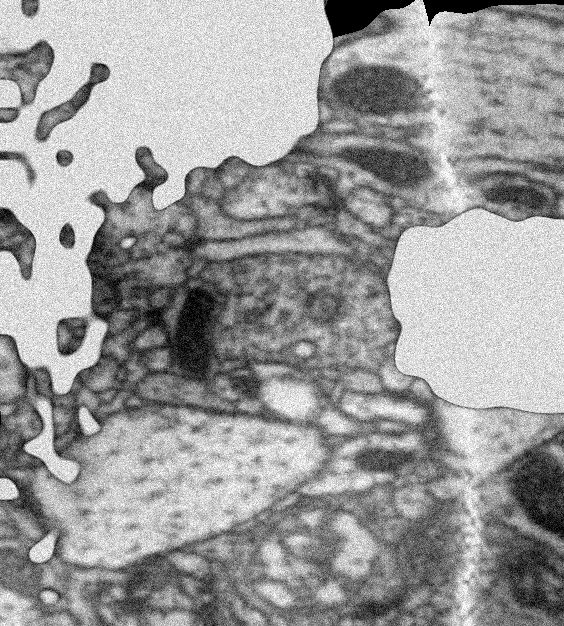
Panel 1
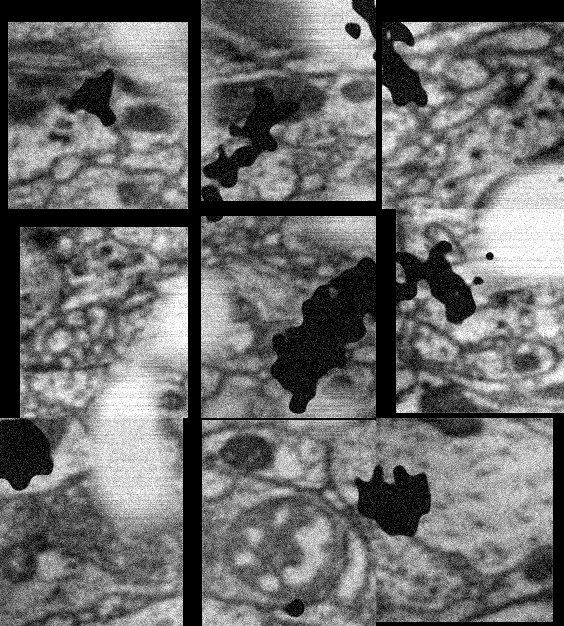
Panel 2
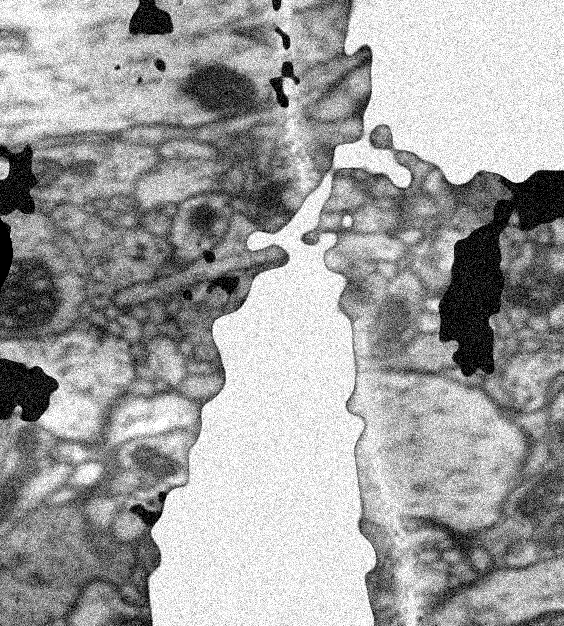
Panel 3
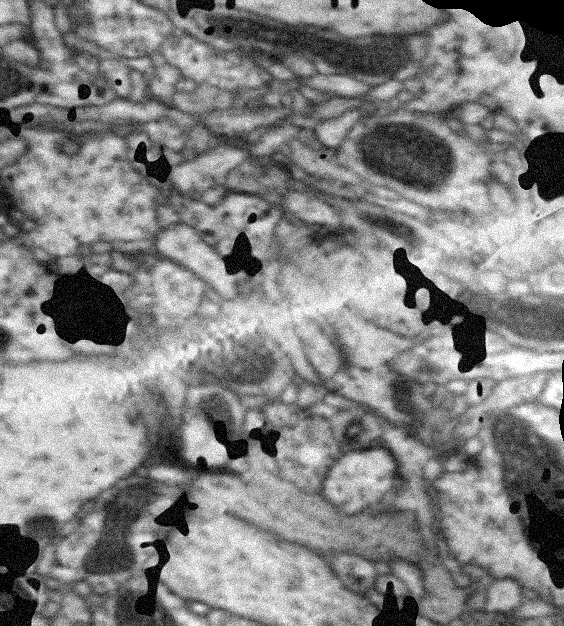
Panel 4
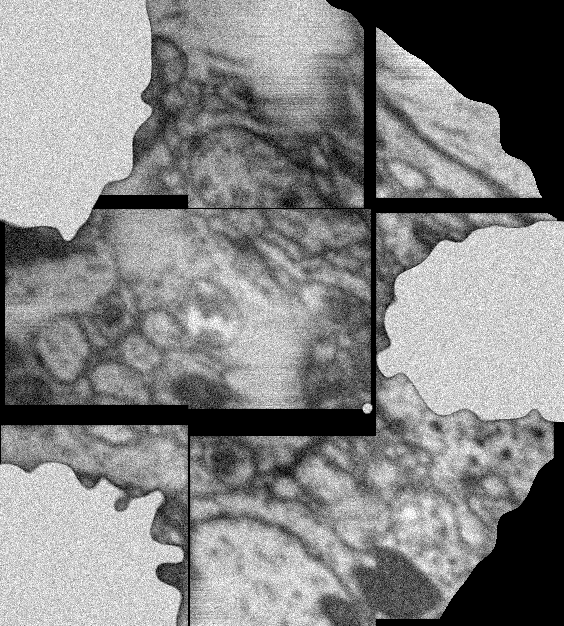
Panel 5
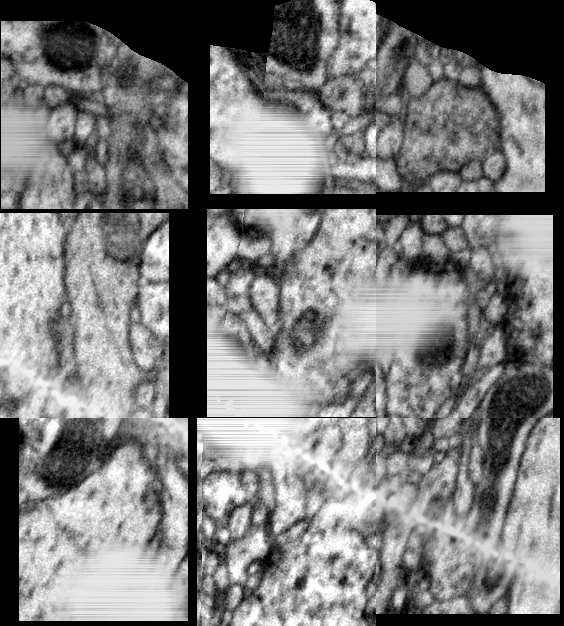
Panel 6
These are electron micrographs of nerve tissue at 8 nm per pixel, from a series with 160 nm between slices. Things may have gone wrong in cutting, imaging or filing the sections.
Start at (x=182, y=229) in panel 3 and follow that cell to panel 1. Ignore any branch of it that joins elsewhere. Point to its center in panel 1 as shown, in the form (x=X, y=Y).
(x=372, y=208)

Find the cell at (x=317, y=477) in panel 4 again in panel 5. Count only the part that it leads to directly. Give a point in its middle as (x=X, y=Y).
(x=108, y=377)

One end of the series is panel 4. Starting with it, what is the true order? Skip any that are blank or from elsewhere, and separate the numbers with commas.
4, 6, 5, 2, 1, 3

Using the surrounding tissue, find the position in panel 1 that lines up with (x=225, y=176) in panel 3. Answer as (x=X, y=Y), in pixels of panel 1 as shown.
(x=354, y=171)

